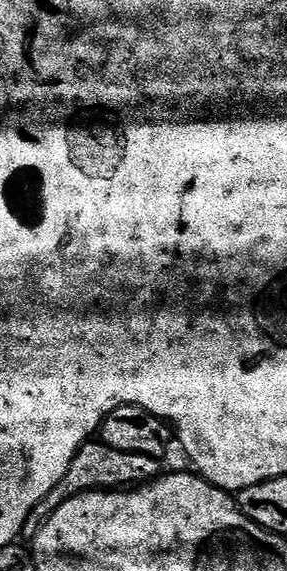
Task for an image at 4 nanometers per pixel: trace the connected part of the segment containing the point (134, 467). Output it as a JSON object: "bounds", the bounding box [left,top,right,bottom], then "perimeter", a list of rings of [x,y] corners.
{"bounds":[23,441,163,541],"perimeter":[[[100,441],[84,443],[75,461],[71,461],[71,469],[67,469],[63,481],[59,481],[59,485],[55,485],[55,489],[51,489],[51,493],[47,493],[47,497],[43,497],[43,501],[39,501],[39,505],[35,505],[35,509],[27,517],[23,532],[24,538],[32,541],[39,533],[42,523],[50,519],[55,509],[59,509],[59,505],[63,505],[71,497],[81,495],[85,491],[111,491],[148,485],[162,474],[161,465],[163,465],[161,459],[139,453],[123,453],[119,449],[111,449]]]}

